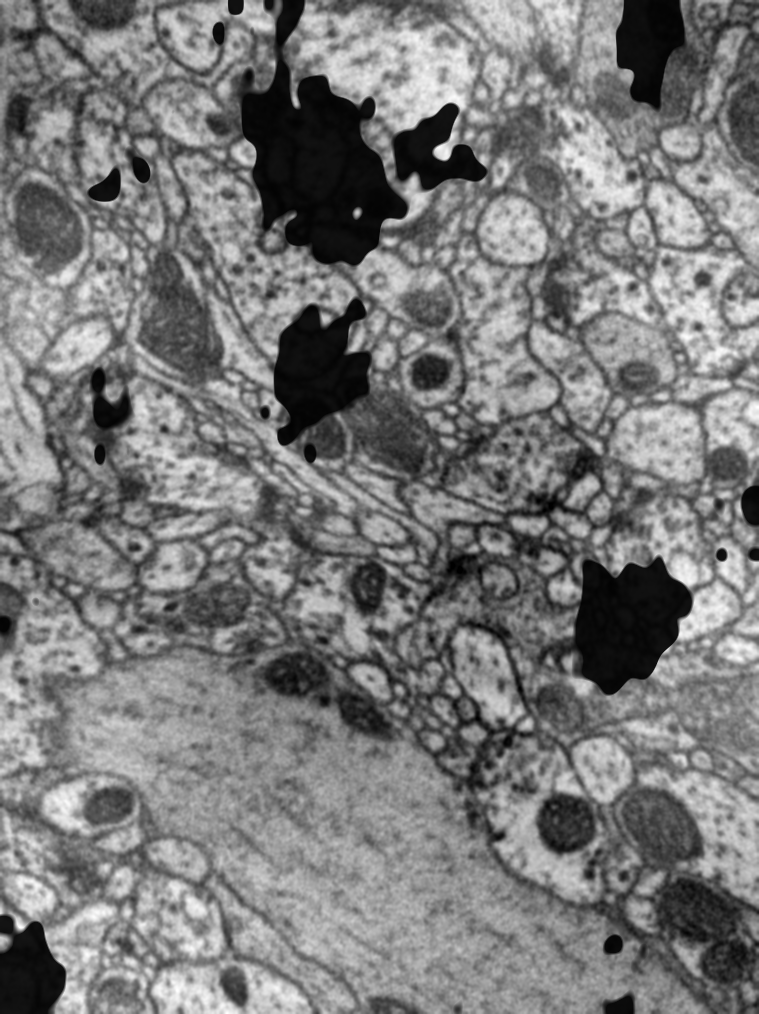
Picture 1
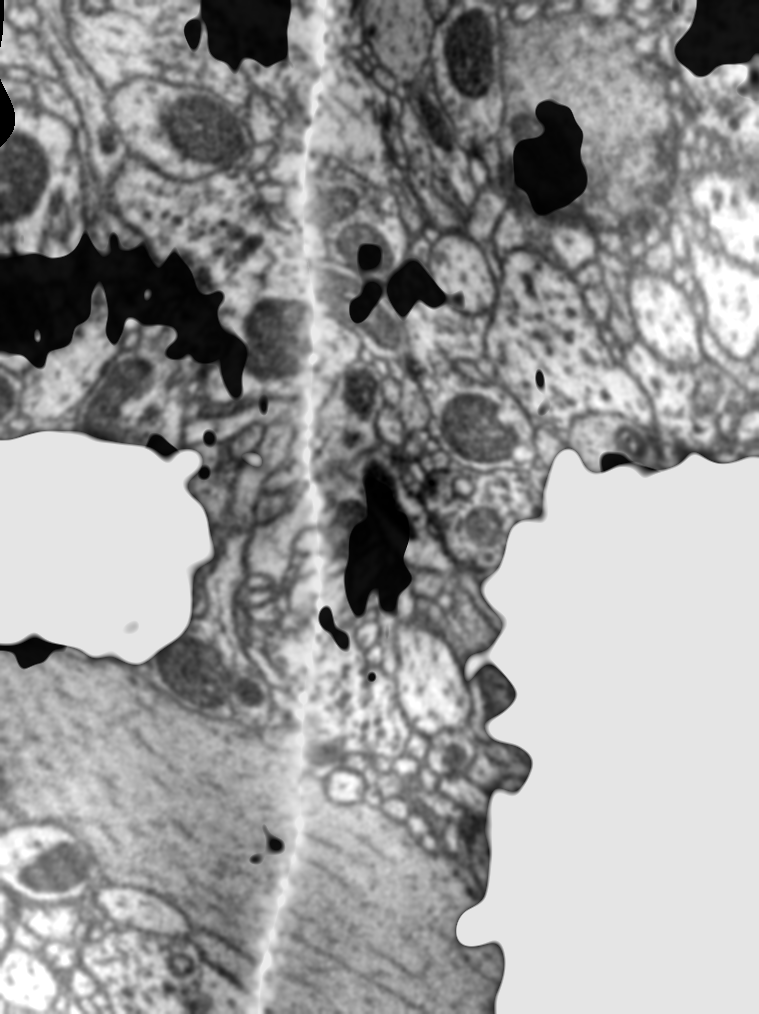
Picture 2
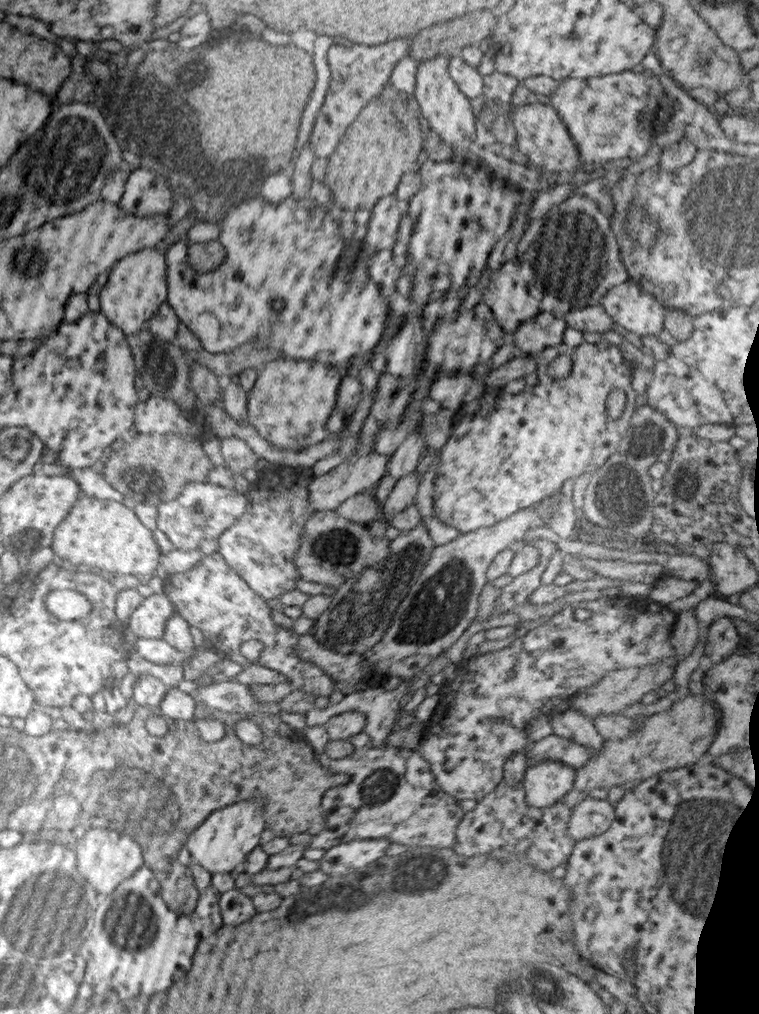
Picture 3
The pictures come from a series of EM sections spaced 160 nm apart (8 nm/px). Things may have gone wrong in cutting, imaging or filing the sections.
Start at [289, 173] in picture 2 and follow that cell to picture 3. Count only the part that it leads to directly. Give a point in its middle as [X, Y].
[595, 319]

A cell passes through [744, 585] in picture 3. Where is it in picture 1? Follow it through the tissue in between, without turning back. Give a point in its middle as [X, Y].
[78, 346]

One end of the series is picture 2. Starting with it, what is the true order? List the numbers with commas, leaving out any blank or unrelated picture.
2, 1, 3

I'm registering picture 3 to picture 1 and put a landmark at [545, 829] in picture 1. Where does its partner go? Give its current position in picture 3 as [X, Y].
[142, 939]

